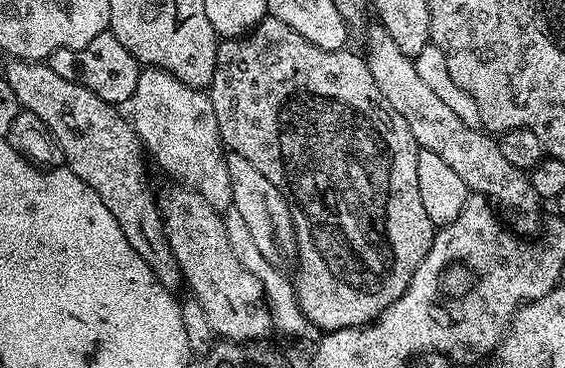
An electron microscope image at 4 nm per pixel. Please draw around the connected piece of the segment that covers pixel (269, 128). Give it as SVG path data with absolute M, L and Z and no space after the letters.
M267 16L254 26L248 34L239 38L227 38L217 43L217 63L213 73L213 85L207 93L215 108L215 120L219 124L222 143L232 153L243 156L243 160L251 160L275 188L289 203L291 234L297 238L297 275L292 275L293 291L297 294L299 308L305 314L310 327L321 329L321 332L345 330L351 325L349 314L370 314L376 316L385 307L391 305L411 284L411 276L415 276L415 268L427 256L433 243L435 227L431 216L423 209L423 200L419 196L419 175L417 159L418 145L415 136L411 136L411 128L407 128L407 120L391 108L383 92L379 92L379 84L375 84L375 76L367 68L364 57L360 53L352 54L352 49L324 50L311 40L303 40L295 28L287 28L283 20Z

